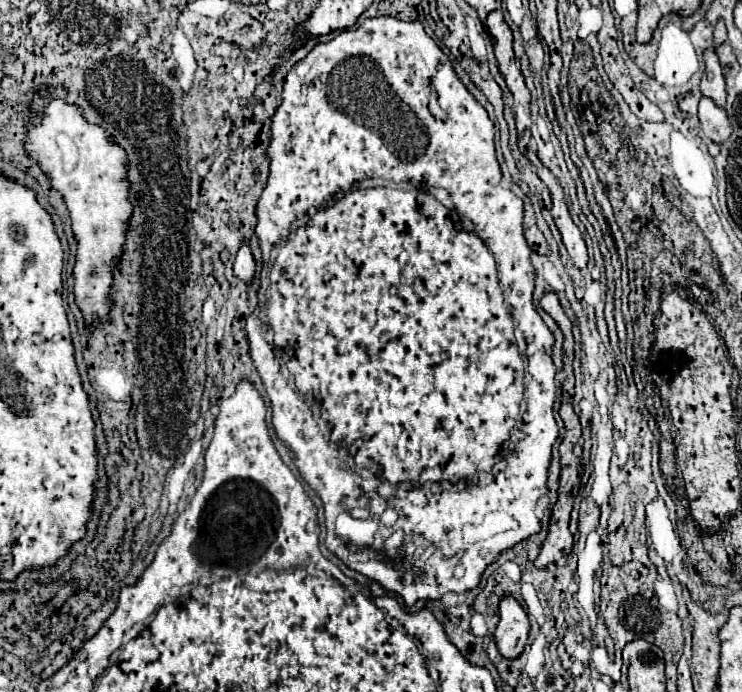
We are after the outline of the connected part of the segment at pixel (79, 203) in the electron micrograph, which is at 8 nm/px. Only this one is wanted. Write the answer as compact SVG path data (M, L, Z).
M64 88L52 92L48 104L34 98L32 110L44 114L38 124L28 126L26 152L48 174L50 184L64 196L72 218L72 230L78 240L76 266L74 266L74 294L76 304L86 316L86 324L94 318L106 316L110 310L110 284L112 264L120 258L132 204L128 202L130 184L126 182L126 154L120 146L106 140L100 126L88 124L78 106L66 104Z

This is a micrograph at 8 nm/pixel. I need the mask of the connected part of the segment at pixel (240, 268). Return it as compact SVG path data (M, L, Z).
M242 244L242 248L240 248L238 254L236 254L234 274L236 274L240 280L244 280L244 282L250 282L252 276L254 276L254 258L252 258L252 252L248 250L246 244Z

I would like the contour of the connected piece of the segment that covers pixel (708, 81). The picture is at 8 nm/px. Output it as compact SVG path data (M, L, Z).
M714 50L704 52L704 76L700 82L700 90L706 98L714 100L716 106L724 108L726 104L726 82L722 74L722 66Z

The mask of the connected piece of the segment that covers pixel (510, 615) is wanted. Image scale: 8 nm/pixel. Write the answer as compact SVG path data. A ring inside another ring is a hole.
M512 596L502 598L500 622L494 632L494 642L498 646L498 652L508 660L518 658L528 642L528 632L530 632L530 622L524 608Z

